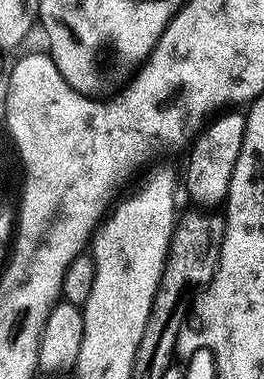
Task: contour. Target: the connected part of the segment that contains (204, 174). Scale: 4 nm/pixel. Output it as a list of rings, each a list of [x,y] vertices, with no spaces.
[[[222,112],[202,129],[188,147],[189,159],[185,162],[185,190],[192,205],[197,208],[217,208],[229,195],[231,172],[235,172],[235,160],[239,160],[239,148],[243,146],[245,114]]]

